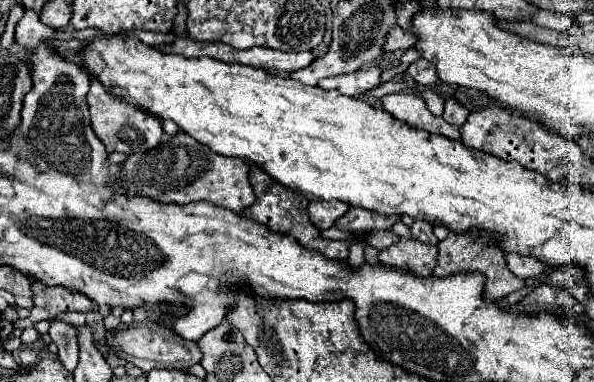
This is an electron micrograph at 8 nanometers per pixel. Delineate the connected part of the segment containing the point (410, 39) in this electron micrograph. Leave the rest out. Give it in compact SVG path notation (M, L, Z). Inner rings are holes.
M393 27L387 35L387 43L385 43L385 51L395 51L395 49L409 49L417 45L417 35L403 31L401 27Z

